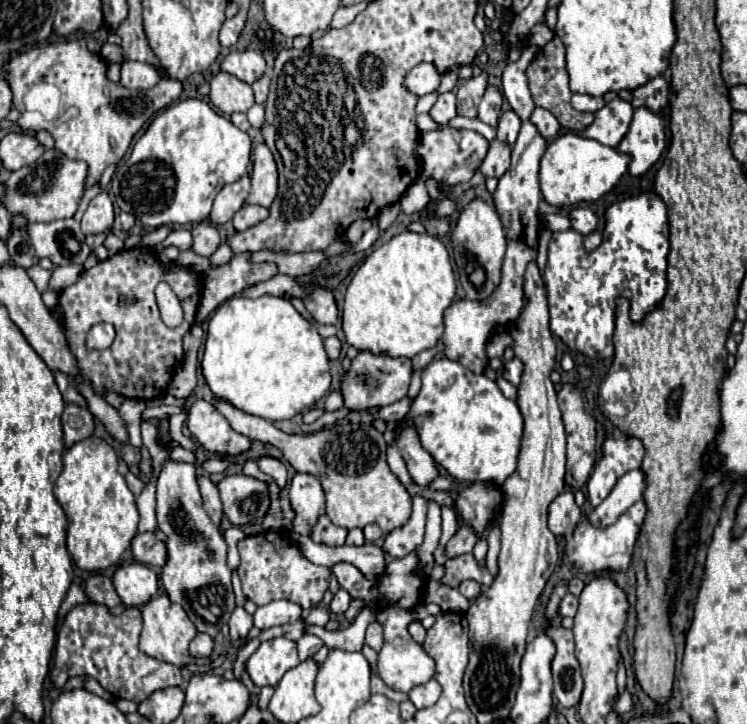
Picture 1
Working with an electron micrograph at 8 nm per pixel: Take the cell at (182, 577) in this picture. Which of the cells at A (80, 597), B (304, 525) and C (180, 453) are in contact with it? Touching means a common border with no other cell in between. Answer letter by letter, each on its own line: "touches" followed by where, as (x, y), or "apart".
A: apart
B: apart
C: touches (181, 461)

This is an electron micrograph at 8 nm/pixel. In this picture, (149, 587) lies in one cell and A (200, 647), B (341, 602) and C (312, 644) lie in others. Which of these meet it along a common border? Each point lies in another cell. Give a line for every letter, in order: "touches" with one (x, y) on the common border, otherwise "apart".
A: apart
B: apart
C: apart

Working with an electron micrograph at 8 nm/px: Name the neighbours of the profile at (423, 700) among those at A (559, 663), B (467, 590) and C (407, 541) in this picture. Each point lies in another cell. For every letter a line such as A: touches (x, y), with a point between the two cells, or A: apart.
A: apart
B: apart
C: apart

